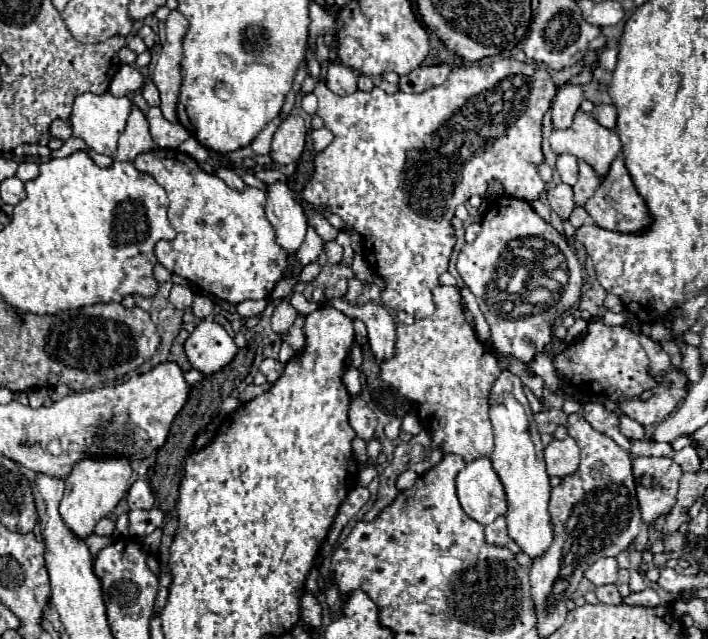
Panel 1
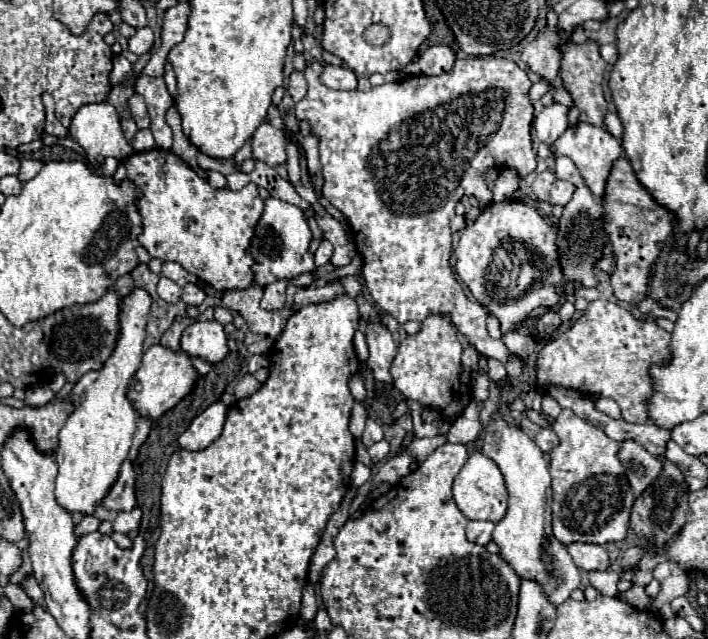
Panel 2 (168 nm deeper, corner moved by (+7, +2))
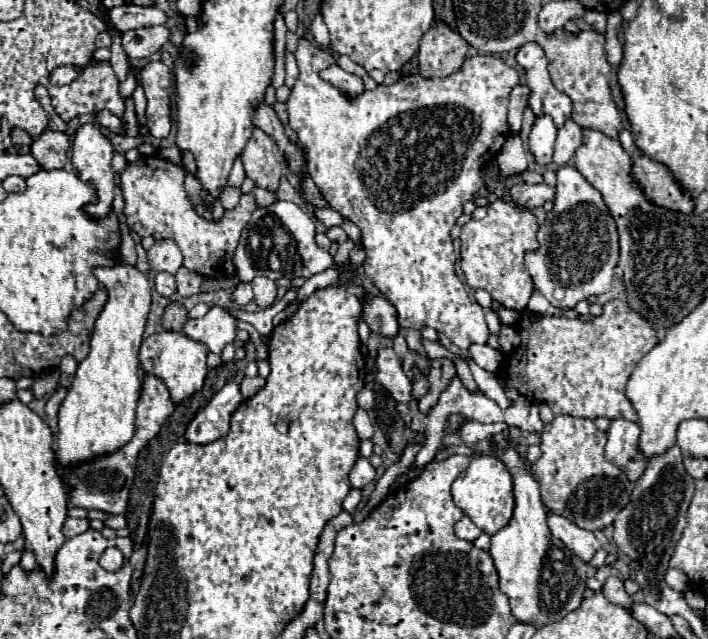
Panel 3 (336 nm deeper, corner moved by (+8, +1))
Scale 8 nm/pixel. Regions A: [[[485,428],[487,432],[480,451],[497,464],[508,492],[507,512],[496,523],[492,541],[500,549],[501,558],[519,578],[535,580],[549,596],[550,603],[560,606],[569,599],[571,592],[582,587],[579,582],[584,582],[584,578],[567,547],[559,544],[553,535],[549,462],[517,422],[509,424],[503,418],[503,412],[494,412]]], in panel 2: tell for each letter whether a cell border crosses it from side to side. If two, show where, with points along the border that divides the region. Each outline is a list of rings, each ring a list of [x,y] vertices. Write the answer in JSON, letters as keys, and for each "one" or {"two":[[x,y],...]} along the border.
{"A":"one"}

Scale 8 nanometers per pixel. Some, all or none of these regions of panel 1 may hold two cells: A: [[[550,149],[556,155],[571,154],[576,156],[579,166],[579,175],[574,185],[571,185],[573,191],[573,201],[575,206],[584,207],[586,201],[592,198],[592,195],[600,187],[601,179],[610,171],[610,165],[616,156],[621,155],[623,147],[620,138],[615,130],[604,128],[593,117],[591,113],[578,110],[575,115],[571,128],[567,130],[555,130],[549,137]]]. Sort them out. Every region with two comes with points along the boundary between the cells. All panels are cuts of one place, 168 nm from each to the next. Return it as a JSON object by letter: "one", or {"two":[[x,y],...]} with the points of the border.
{"A":{"two":[[579,160],[585,161],[600,179]]}}

